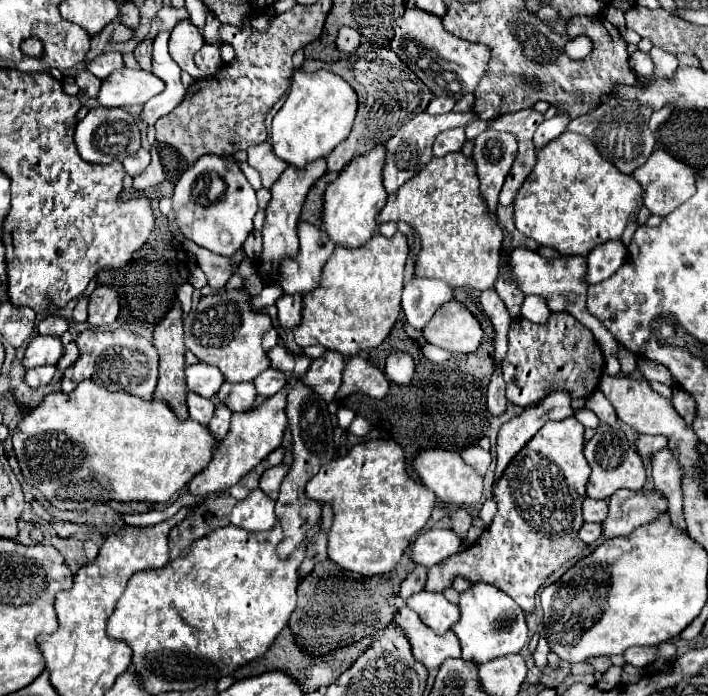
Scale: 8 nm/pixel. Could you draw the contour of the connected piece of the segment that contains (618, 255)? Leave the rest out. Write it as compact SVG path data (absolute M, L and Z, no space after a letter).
M613 240L613 242L605 242L603 246L597 246L587 256L585 282L591 286L607 280L611 274L617 272L617 268L625 262L625 258L627 258L627 250L623 248L621 240Z

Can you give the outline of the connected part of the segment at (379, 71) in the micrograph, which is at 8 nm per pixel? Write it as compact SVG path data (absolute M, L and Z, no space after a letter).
M379 48L373 52L367 52L365 56L351 56L339 62L317 62L317 60L305 60L303 70L315 72L315 70L329 70L341 76L345 82L353 86L353 90L359 96L359 110L351 128L351 134L325 158L327 160L327 172L341 172L355 156L367 154L377 144L385 144L399 126L407 124L415 114L425 112L433 94L431 90L403 64L399 62L399 56L389 48Z

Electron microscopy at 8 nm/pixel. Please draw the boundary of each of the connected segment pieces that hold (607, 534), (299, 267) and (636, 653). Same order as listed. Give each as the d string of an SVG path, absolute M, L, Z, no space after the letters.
M619 490L609 498L609 514L601 524L603 540L611 540L615 536L627 536L631 530L651 522L655 516L667 510L667 502L651 492L643 494L631 490Z
M299 222L299 256L293 260L285 260L281 264L279 284L287 294L307 294L315 290L321 282L323 266L327 264L329 256L333 254L331 240L313 224Z
M635 646L631 650L625 650L623 658L631 666L647 666L657 658L657 648L655 646Z

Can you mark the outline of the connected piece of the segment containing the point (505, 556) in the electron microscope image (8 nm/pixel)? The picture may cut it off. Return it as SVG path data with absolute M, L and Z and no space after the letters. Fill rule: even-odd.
M575 416L547 422L523 446L493 486L499 510L491 526L483 530L469 550L453 554L443 564L429 568L425 582L427 592L443 594L453 586L457 576L463 576L469 582L499 586L523 610L533 610L535 594L547 582L549 574L587 548L577 538L583 524L581 502L585 500L585 484L591 472L583 456L583 430L583 424L579 424ZM563 480L567 488L563 488Z

